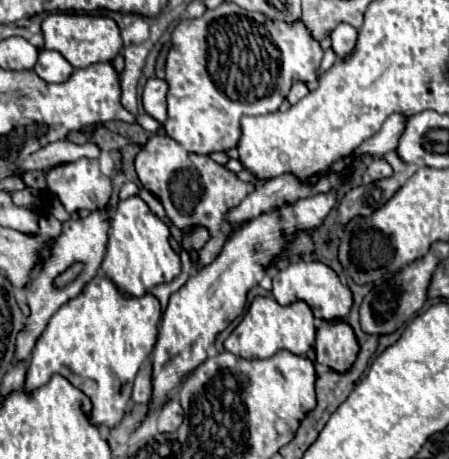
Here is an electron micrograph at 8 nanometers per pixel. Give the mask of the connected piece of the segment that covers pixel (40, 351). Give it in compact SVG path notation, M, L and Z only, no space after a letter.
M97 274L77 298L63 304L51 316L47 330L39 336L31 354L25 388L39 388L59 372L91 398L93 424L117 426L131 396L129 384L155 346L159 320L161 304L151 292L133 298L123 294L111 278Z

